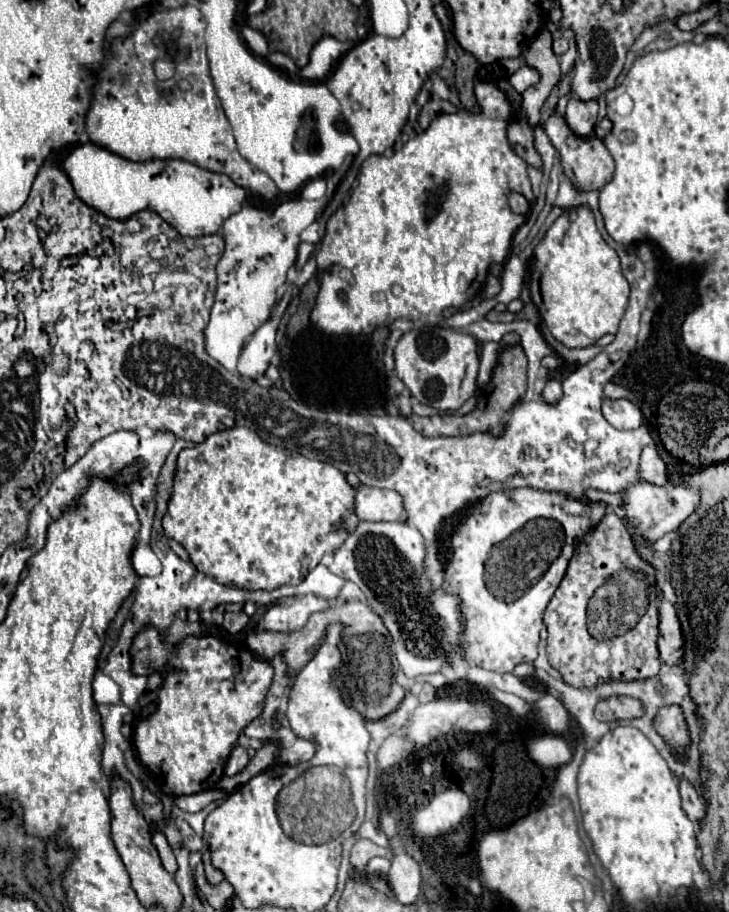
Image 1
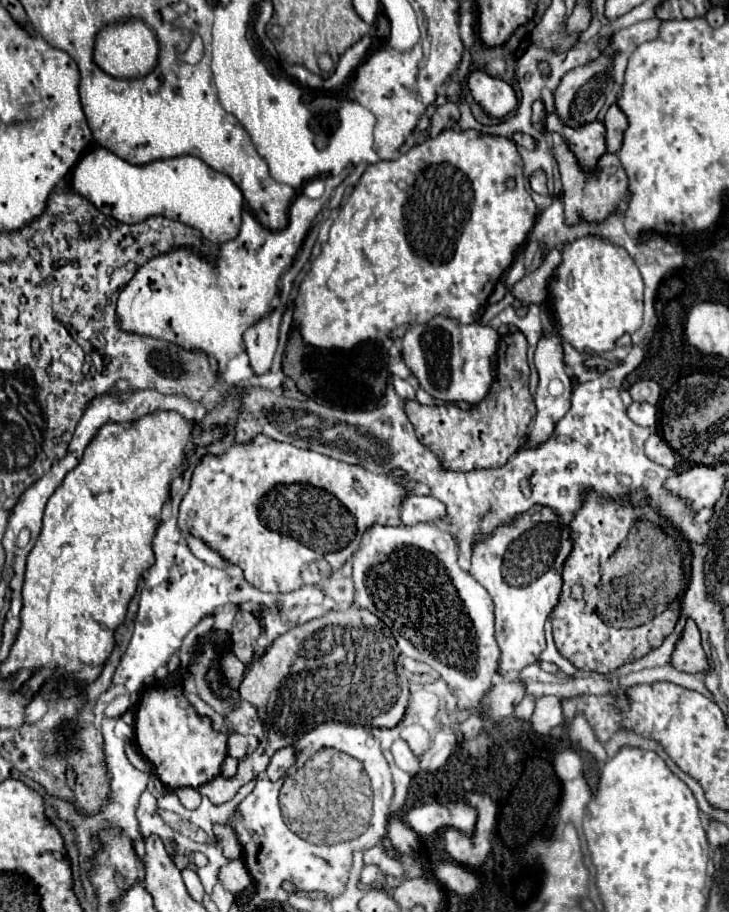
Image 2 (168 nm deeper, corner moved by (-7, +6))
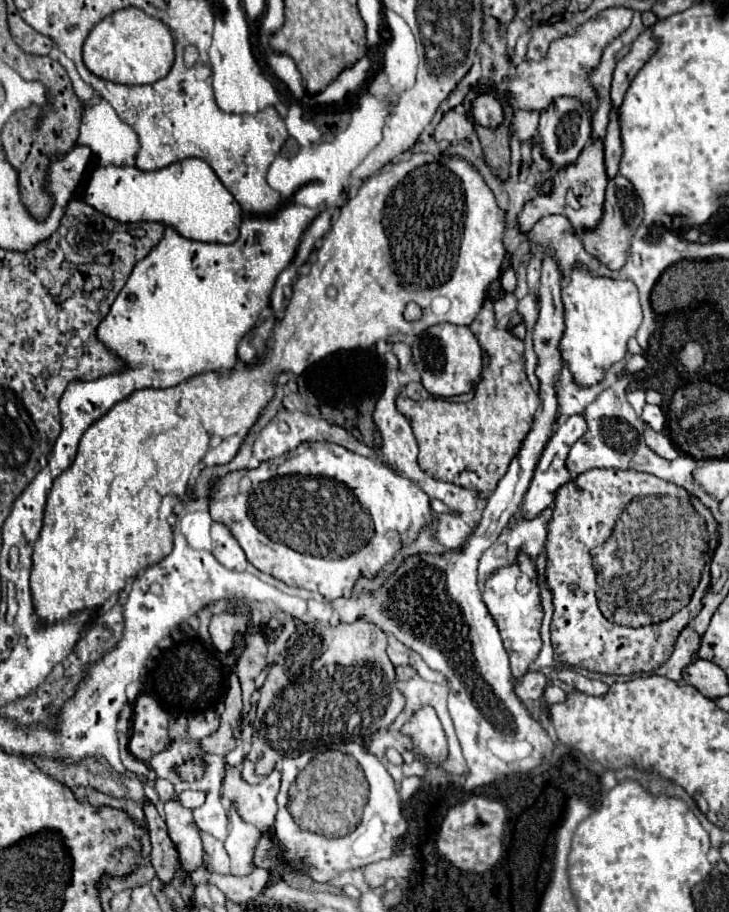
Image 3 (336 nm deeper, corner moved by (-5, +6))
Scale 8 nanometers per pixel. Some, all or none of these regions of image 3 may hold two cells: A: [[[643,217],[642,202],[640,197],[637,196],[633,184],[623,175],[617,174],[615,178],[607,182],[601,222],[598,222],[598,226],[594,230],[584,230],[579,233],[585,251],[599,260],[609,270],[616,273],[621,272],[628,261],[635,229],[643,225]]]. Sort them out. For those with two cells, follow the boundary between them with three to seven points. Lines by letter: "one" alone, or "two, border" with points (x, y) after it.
A: one

